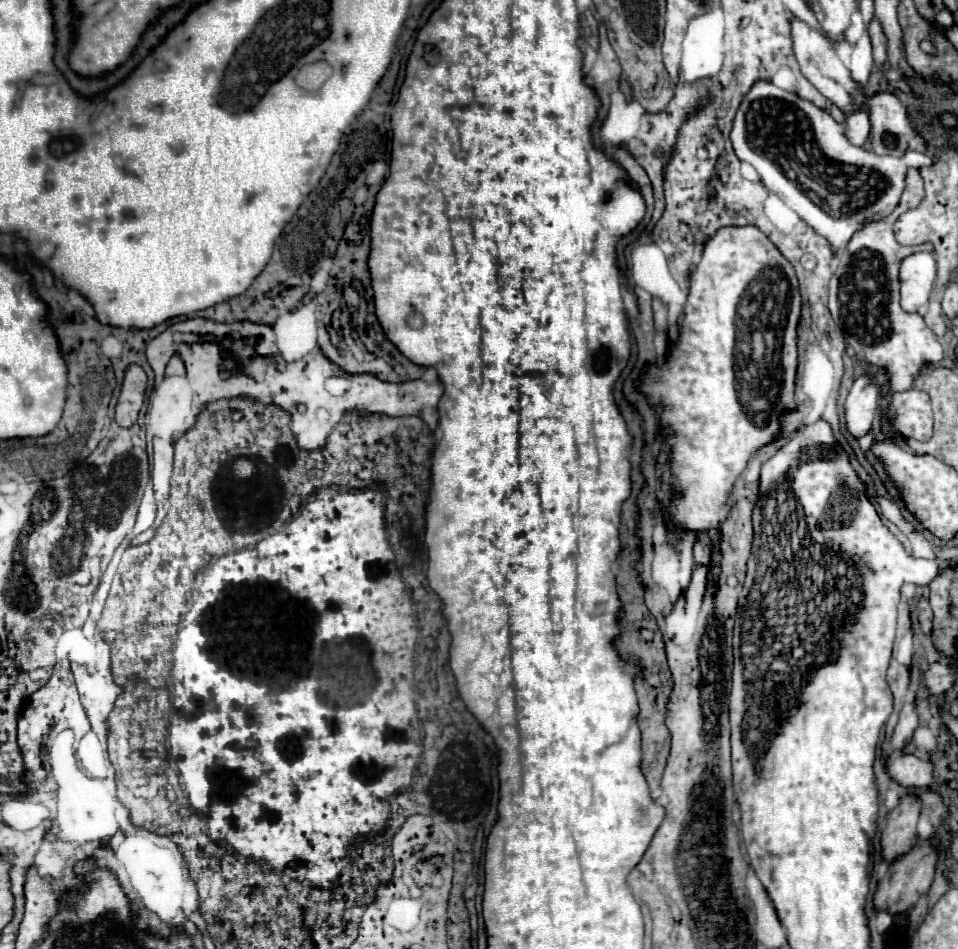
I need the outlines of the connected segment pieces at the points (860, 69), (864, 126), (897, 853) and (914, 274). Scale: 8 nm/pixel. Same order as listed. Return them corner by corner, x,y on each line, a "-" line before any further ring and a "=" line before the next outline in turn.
864,34
854,52
852,52
852,60
850,60
850,72
852,72
852,78
856,82
862,82
866,84
870,74
872,74
872,48
870,48
870,38
868,34
=
866,110
848,114
848,126
846,126
846,138
848,142
852,142
854,146
864,146
870,134
870,122
868,122
868,114
=
904,796
900,804
888,814
886,828
882,830
880,846
882,858
894,862
912,850
916,840
916,824
920,816
920,800
916,796
=
916,252
904,258
900,266
902,310
920,312
928,304
934,280
936,280
936,260
932,252

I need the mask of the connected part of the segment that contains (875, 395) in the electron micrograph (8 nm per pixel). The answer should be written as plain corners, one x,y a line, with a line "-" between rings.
860,376
854,382
854,386
844,402
846,430
854,438
862,438
870,432
874,416
878,412
878,400
880,400
878,388
866,376

